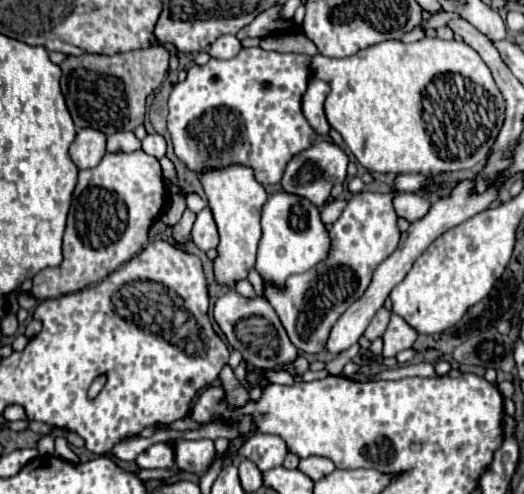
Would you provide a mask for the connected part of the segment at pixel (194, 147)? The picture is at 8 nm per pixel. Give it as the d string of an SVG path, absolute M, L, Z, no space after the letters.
M259 46L243 48L231 60L211 58L205 66L189 68L187 78L179 82L169 96L167 128L171 132L177 158L193 172L229 164L245 164L255 170L255 176L263 186L279 184L289 160L301 150L307 150L317 138L317 132L303 116L301 106L311 74L311 56L267 52Z

